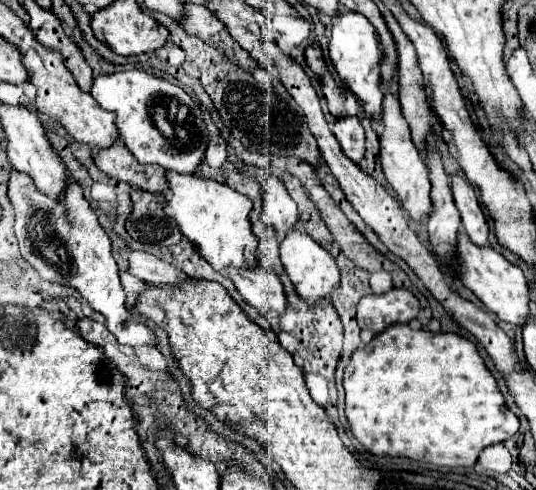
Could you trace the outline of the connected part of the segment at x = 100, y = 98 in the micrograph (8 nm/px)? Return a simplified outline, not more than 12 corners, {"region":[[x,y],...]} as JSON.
{"region":[[132,69],[96,75],[140,163],[196,173],[208,149],[182,87]]}

